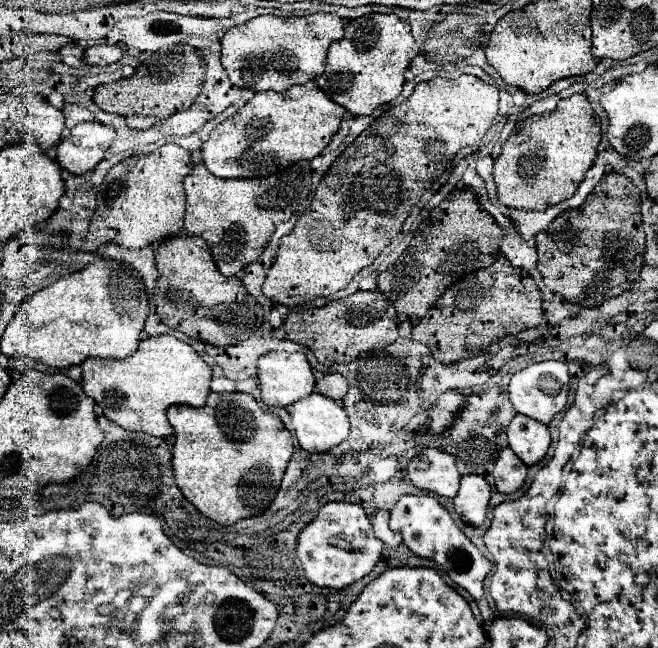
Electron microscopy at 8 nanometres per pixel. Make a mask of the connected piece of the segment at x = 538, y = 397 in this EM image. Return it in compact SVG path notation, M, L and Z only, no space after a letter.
M562 361L532 363L512 377L510 401L518 413L548 425L554 419L554 415L558 411L562 411L568 403L568 383L570 383L570 373L568 373L566 363L562 363Z

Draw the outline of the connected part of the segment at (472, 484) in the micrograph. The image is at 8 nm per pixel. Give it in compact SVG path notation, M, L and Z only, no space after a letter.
M464 475L460 491L454 497L456 513L472 527L480 527L488 513L490 485L482 475Z

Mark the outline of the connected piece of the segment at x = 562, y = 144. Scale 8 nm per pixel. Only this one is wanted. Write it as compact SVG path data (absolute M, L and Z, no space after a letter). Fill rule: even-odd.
M572 95L570 99L560 101L558 107L550 113L534 115L516 123L516 129L502 145L500 157L494 161L494 183L498 201L512 209L544 211L564 199L570 199L576 193L586 171L594 163L598 143L600 143L600 119L594 117L594 111L586 95Z

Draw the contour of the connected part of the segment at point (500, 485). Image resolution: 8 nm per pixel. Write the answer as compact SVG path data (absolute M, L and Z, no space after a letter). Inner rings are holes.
M510 447L502 449L492 471L496 489L500 493L516 493L524 485L526 475L528 467L514 455L514 451Z

